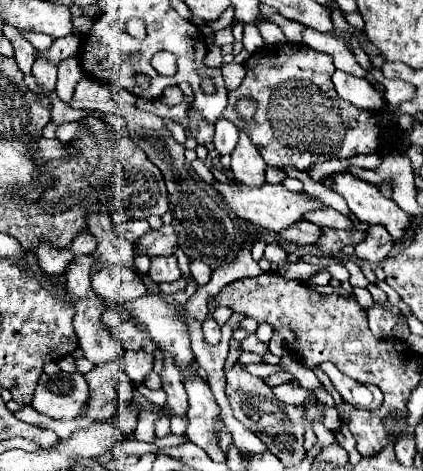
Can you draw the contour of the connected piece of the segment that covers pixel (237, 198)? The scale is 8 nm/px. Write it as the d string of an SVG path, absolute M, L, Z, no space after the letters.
M215 182L213 188L221 194L221 198L225 200L225 204L233 210L233 214L239 220L245 220L249 224L255 224L259 228L271 230L271 232L279 232L295 222L301 220L301 216L309 210L317 210L323 208L321 202L317 200L309 200L305 194L301 192L289 192L283 184L263 184L261 188L249 188L249 186L231 186L231 184L221 184Z

